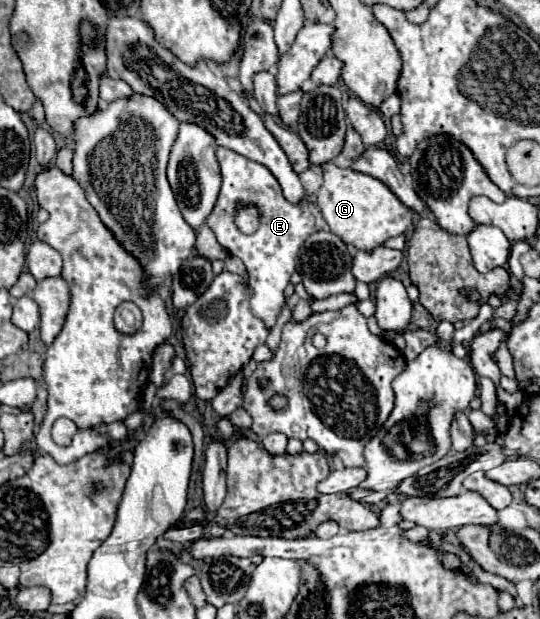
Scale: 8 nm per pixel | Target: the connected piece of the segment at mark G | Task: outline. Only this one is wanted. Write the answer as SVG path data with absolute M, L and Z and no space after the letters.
M333 162L323 164L323 178L325 182L317 194L317 206L323 214L323 220L329 224L329 230L337 234L345 244L369 252L409 228L413 212L403 206L401 200L377 178L357 170L337 168Z

